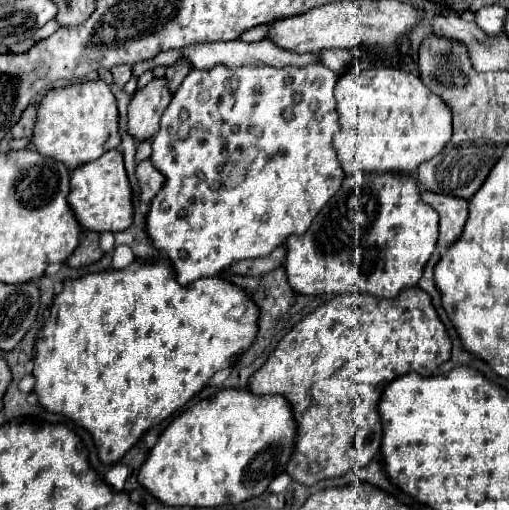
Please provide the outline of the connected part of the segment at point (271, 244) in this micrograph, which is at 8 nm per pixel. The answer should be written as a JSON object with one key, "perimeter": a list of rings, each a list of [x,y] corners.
{"perimeter":[[[321,63],[307,65],[307,67],[289,67],[289,69],[275,69],[275,67],[241,67],[231,71],[227,67],[213,67],[213,71],[197,71],[193,69],[185,81],[179,85],[177,93],[173,95],[169,107],[161,117],[161,129],[153,137],[153,153],[151,163],[153,167],[165,177],[161,191],[151,199],[151,209],[147,213],[147,233],[155,249],[163,251],[175,271],[175,279],[181,285],[193,283],[201,277],[215,277],[225,267],[241,259],[257,259],[269,255],[275,247],[285,243],[289,235],[303,235],[315,215],[323,209],[323,205],[339,191],[343,181],[343,171],[337,159],[337,153],[331,145],[335,131],[339,131],[339,117],[335,111],[335,97],[333,87],[337,83],[337,75]]]}

